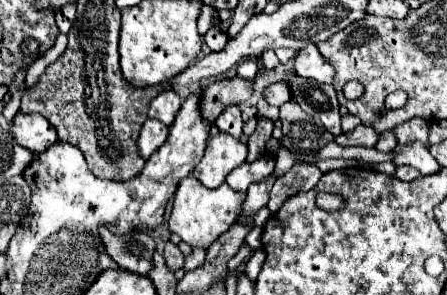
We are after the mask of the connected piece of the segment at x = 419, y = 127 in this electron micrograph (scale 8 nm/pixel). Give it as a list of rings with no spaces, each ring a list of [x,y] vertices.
[[[413,117],[413,119],[405,121],[405,123],[401,123],[399,127],[395,127],[393,131],[395,131],[395,135],[397,135],[397,141],[401,141],[401,143],[409,143],[411,139],[417,139],[417,141],[429,145],[427,135],[429,135],[429,131],[431,131],[431,123],[429,123],[427,119]]]

